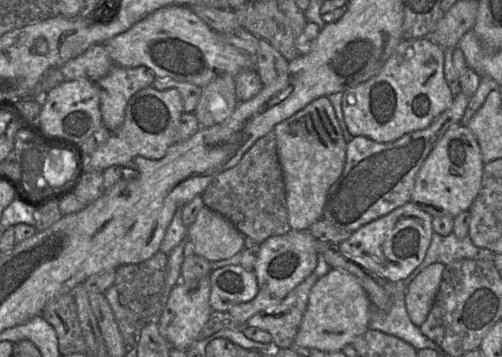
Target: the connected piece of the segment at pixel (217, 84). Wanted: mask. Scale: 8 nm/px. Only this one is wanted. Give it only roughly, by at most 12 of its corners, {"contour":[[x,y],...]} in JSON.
{"contour":[[235,77],[202,87],[194,111],[199,127],[214,126],[240,102]]}

